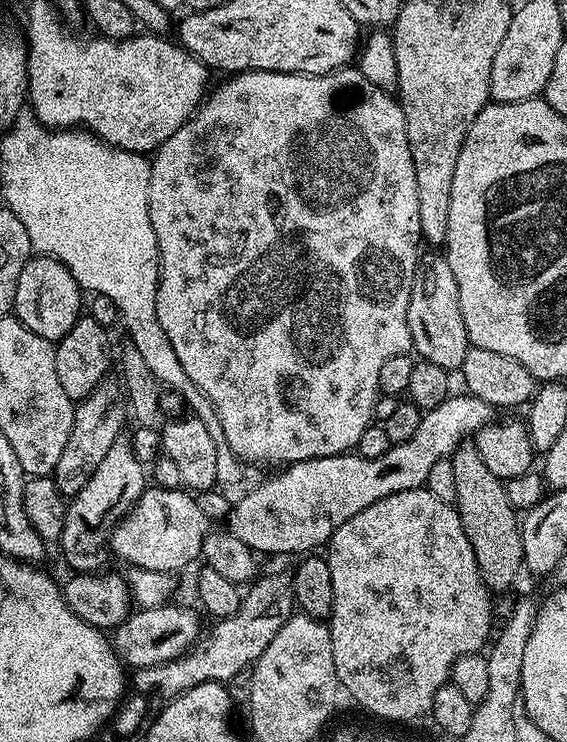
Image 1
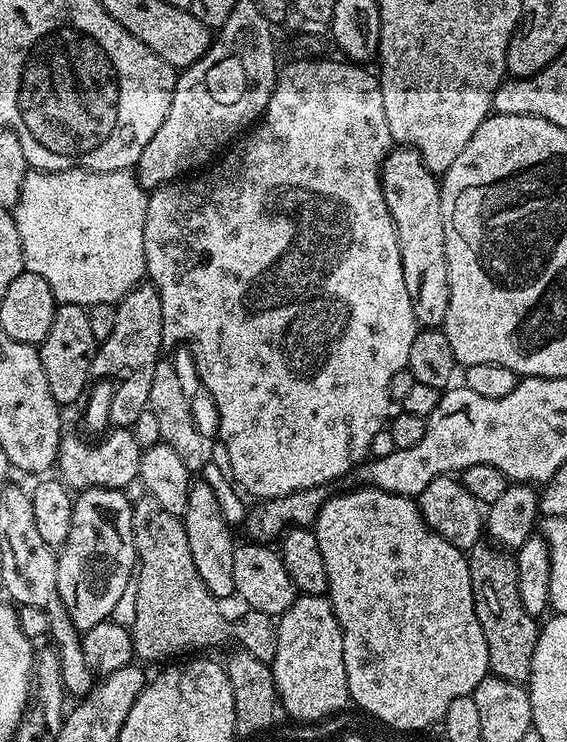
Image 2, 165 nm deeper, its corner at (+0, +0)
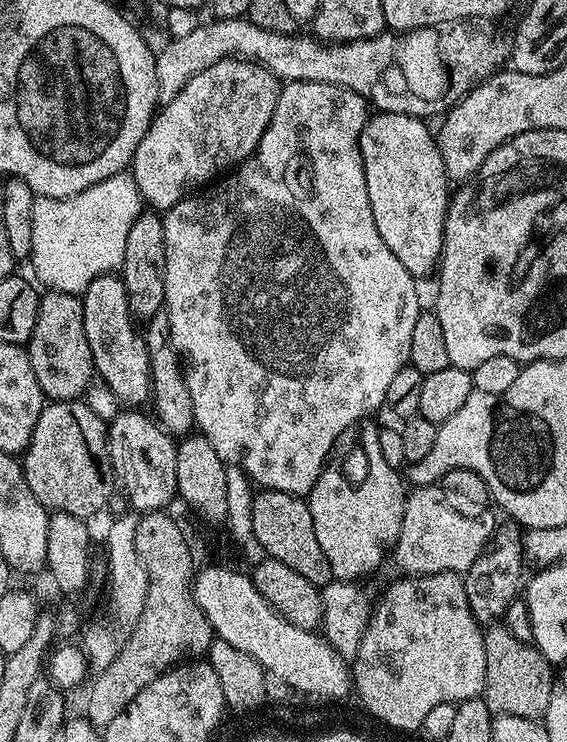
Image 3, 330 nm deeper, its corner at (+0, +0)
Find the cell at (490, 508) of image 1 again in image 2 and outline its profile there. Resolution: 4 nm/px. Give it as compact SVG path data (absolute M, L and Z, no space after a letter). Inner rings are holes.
M481 542L471 549L470 567L474 614L478 614L478 626L482 626L482 634L486 634L491 675L500 676L503 680L527 681L541 625L537 617L526 614L522 606L515 559L507 551L497 550L491 543Z

